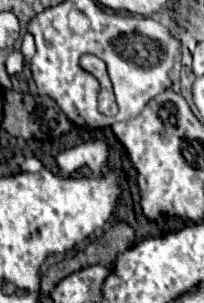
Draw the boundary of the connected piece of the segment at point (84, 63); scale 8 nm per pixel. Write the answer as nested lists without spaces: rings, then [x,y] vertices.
[[[82,56],[80,58],[80,68],[84,68],[90,74],[94,74],[96,80],[100,82],[100,88],[102,88],[102,82],[110,82],[104,62],[100,58],[96,58],[96,56]]]

